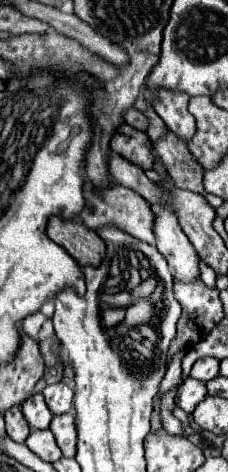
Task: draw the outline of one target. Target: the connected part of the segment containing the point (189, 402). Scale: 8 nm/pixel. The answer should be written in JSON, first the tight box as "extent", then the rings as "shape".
{"extent":[177,377,207,413],"shape":[[[187,377],[183,381],[183,385],[179,387],[179,395],[177,395],[177,405],[181,409],[185,409],[187,413],[191,413],[207,395],[207,387],[205,383],[193,379],[193,377]]]}

